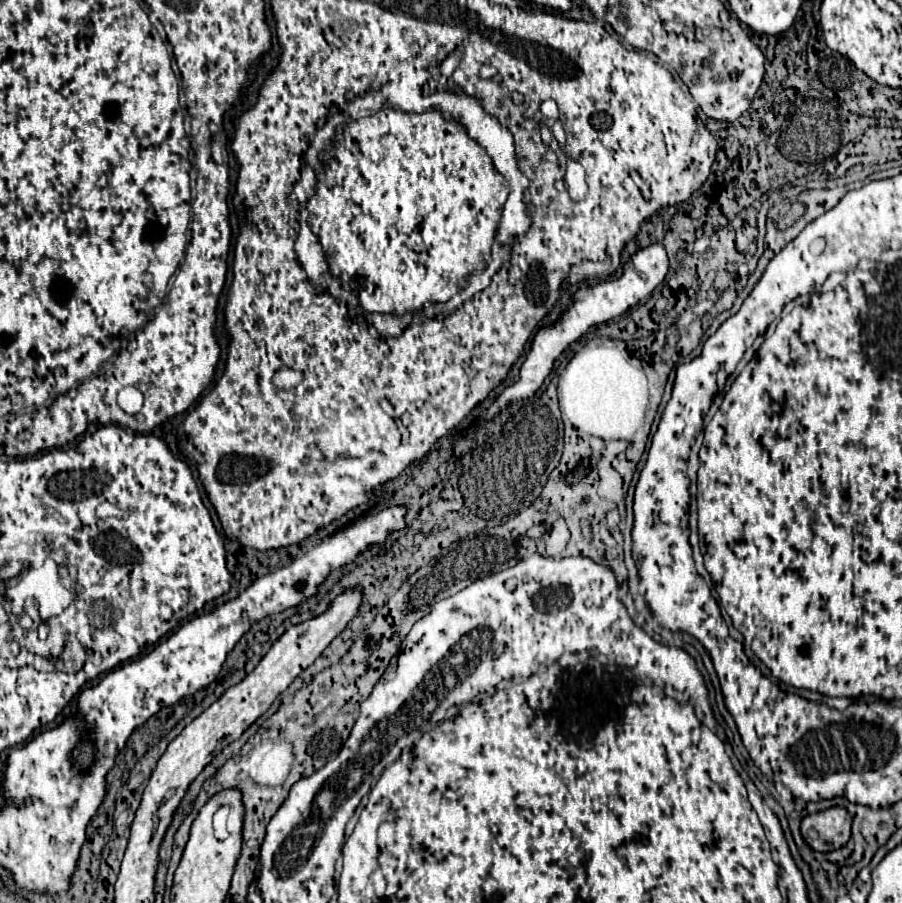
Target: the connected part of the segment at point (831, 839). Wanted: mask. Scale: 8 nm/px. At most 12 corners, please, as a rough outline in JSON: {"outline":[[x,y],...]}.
{"outline":[[845,807],[803,817],[813,849],[835,851],[849,841],[853,819]]}

